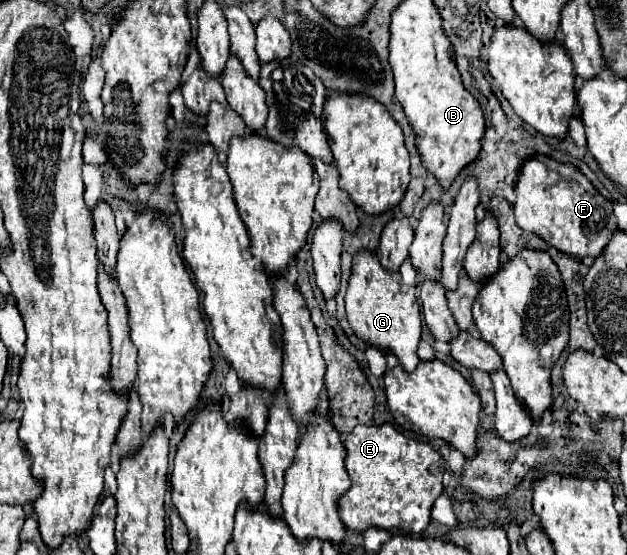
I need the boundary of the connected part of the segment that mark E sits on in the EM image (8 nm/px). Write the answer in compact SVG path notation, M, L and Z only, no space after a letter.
M392 424L358 425L344 442L346 470L352 486L338 500L338 514L346 528L364 532L370 526L420 534L430 524L434 500L444 490L444 458L430 446L406 438Z

